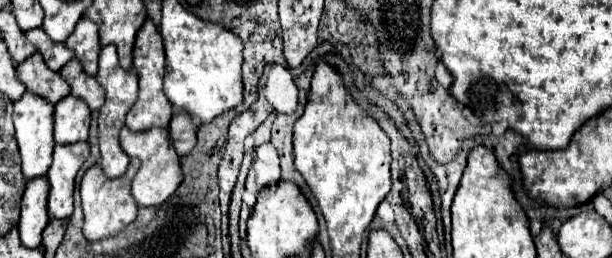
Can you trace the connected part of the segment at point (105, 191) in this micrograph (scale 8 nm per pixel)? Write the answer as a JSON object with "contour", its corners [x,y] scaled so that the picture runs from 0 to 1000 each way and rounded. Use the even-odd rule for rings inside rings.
{"contour":[[[212,620],[209,659],[196,690],[176,690],[160,636],[141,659],[131,705],[131,760],[134,760],[134,806],[137,806],[137,915],[144,930],[154,938],[154,930],[193,907],[199,884],[206,884],[212,860],[222,853],[225,791],[212,752],[212,705],[222,682],[225,651],[229,651],[229,620]]]}

